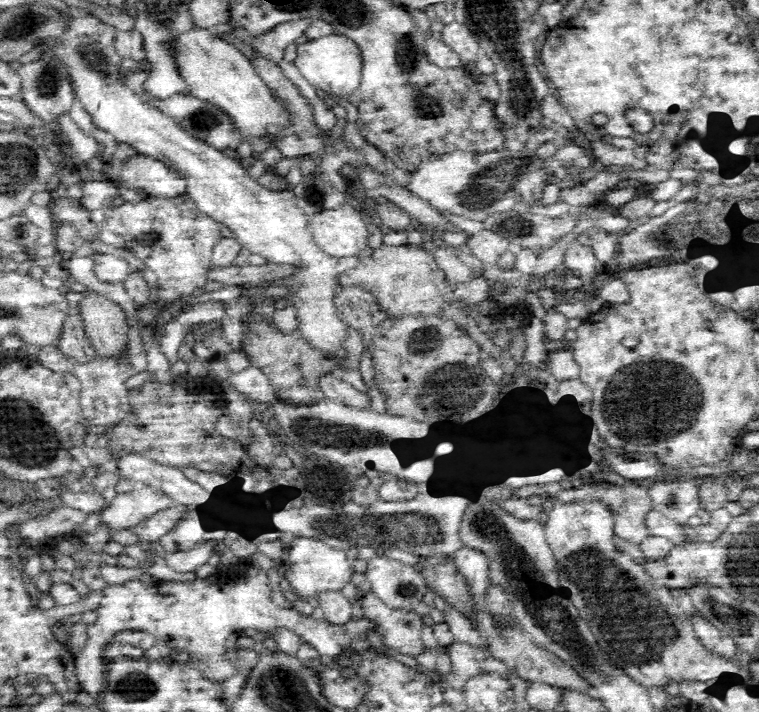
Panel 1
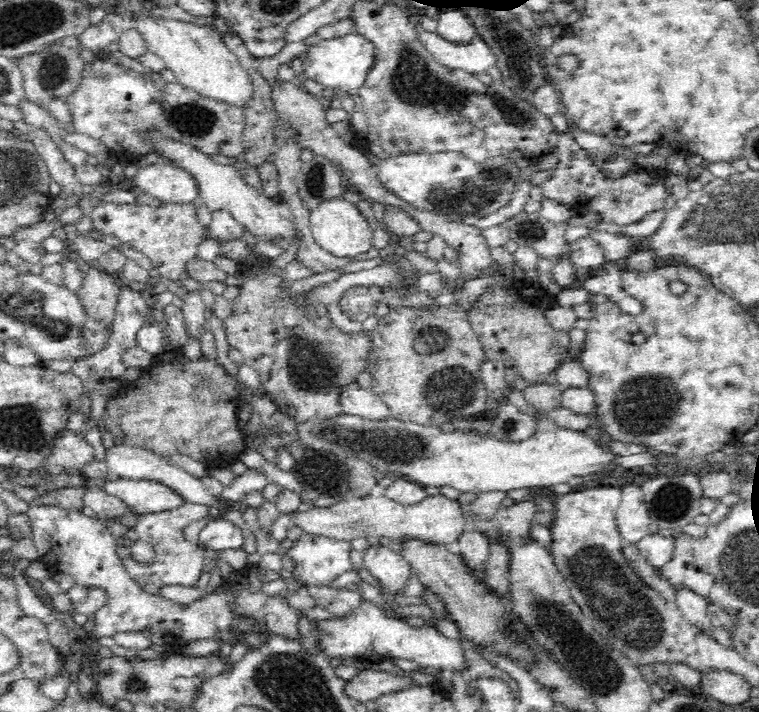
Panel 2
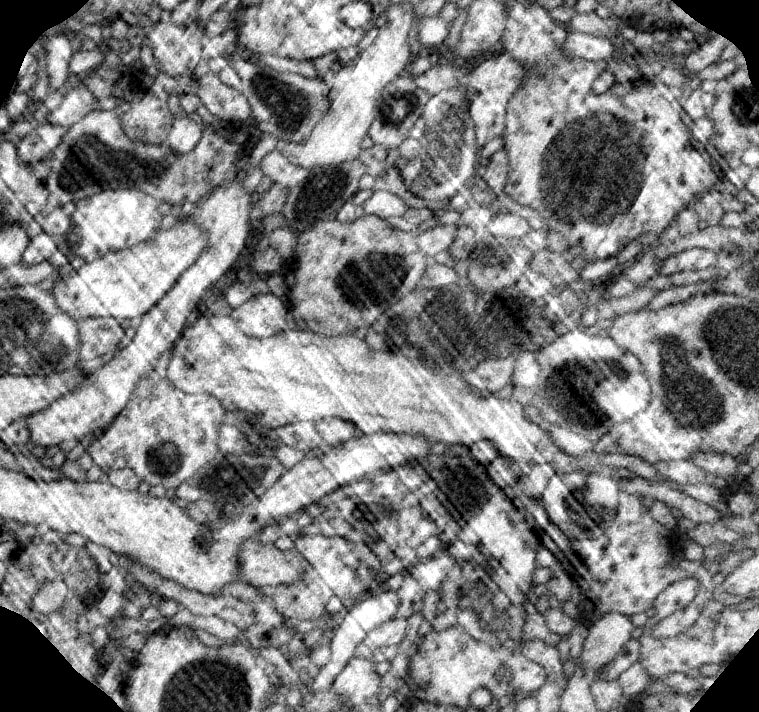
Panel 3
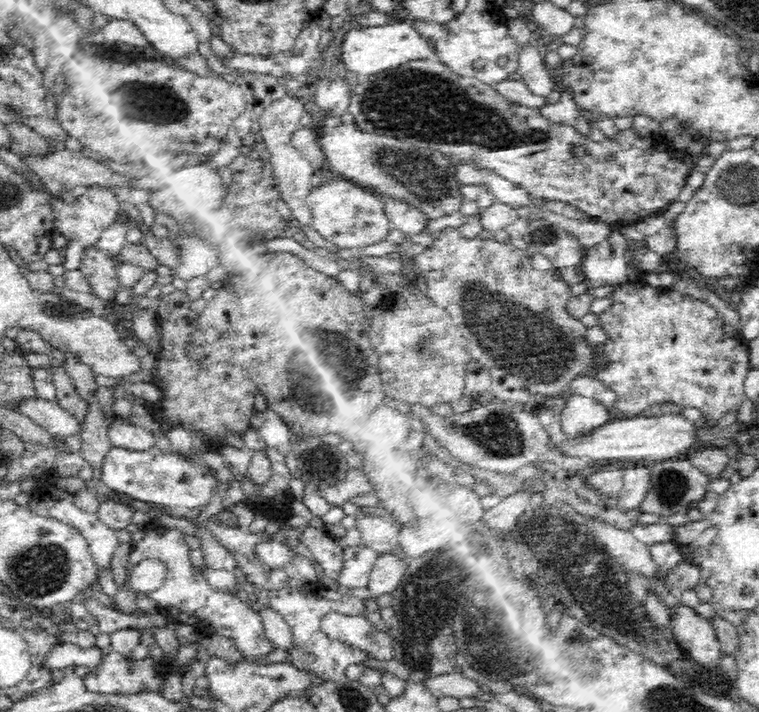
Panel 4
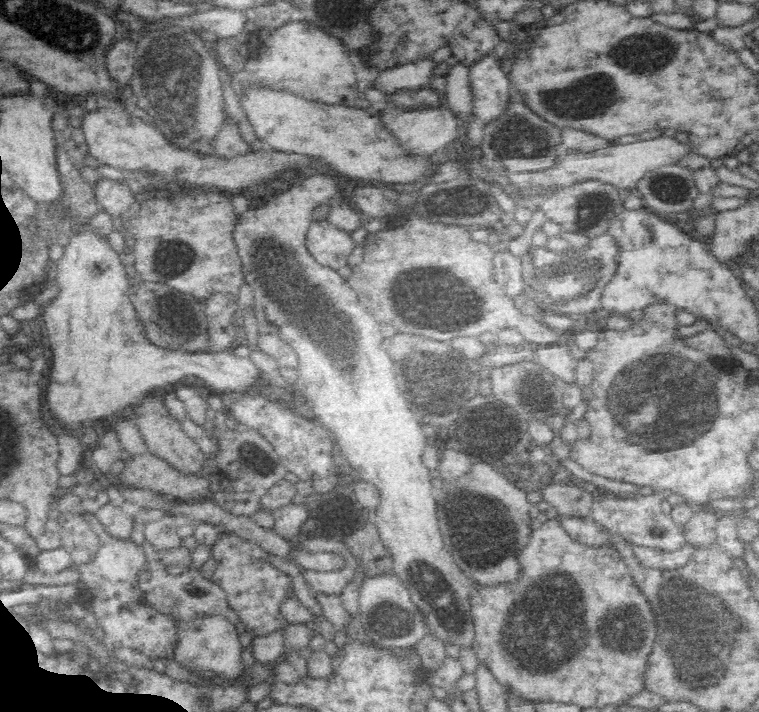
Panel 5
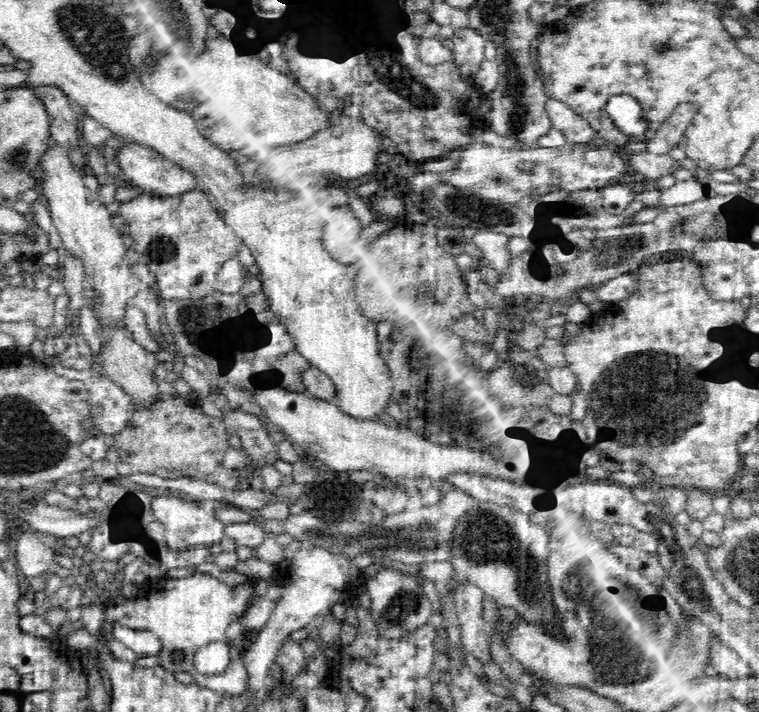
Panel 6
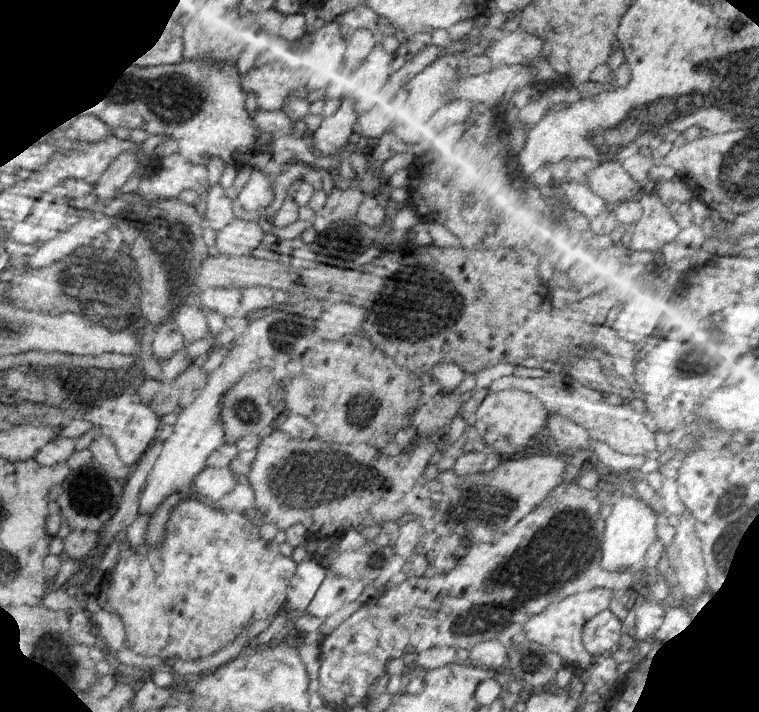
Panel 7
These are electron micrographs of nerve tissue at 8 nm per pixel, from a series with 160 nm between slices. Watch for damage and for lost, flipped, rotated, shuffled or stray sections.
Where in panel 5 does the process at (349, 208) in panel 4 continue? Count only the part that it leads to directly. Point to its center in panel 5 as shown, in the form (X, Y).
(333, 247)

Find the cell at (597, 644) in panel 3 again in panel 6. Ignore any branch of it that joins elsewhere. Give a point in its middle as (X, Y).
(327, 703)

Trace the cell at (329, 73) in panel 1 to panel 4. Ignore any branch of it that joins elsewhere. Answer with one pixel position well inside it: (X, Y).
(368, 50)

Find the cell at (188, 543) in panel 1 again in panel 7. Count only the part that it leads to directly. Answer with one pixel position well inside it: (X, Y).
(334, 133)

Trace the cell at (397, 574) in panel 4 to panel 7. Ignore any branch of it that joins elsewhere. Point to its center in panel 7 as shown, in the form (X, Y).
(219, 215)

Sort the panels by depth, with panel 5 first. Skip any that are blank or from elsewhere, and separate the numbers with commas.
5, 3, 6, 1, 2, 7, 4

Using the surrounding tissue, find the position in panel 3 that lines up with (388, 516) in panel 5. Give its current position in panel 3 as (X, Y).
(508, 452)

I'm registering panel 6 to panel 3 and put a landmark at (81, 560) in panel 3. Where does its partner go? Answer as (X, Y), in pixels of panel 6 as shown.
(39, 257)

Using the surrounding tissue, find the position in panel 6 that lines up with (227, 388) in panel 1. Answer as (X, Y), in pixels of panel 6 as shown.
(232, 392)

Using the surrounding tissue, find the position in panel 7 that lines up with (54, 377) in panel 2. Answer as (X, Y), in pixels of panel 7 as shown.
(564, 88)

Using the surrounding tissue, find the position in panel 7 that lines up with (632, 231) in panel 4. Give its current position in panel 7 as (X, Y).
(314, 634)

